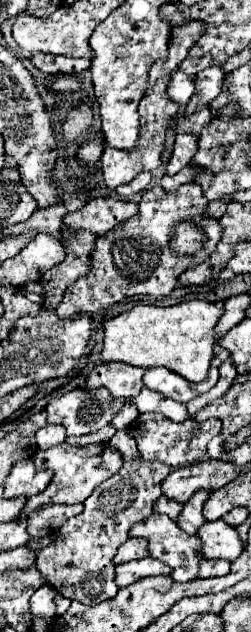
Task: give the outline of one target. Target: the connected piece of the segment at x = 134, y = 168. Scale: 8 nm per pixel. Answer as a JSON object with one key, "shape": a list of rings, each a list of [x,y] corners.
{"shape":[[[163,76],[161,80],[157,80],[147,90],[147,94],[143,96],[143,100],[139,104],[139,112],[141,112],[141,146],[135,146],[133,150],[105,148],[103,158],[101,158],[101,166],[103,166],[105,184],[111,192],[121,184],[131,182],[139,172],[153,172],[161,164],[161,152],[163,152],[163,146],[165,146],[165,132],[171,124],[171,116],[177,116],[177,112],[179,112],[179,104],[169,100],[169,94],[167,94],[169,80],[171,80],[171,76]]]}

